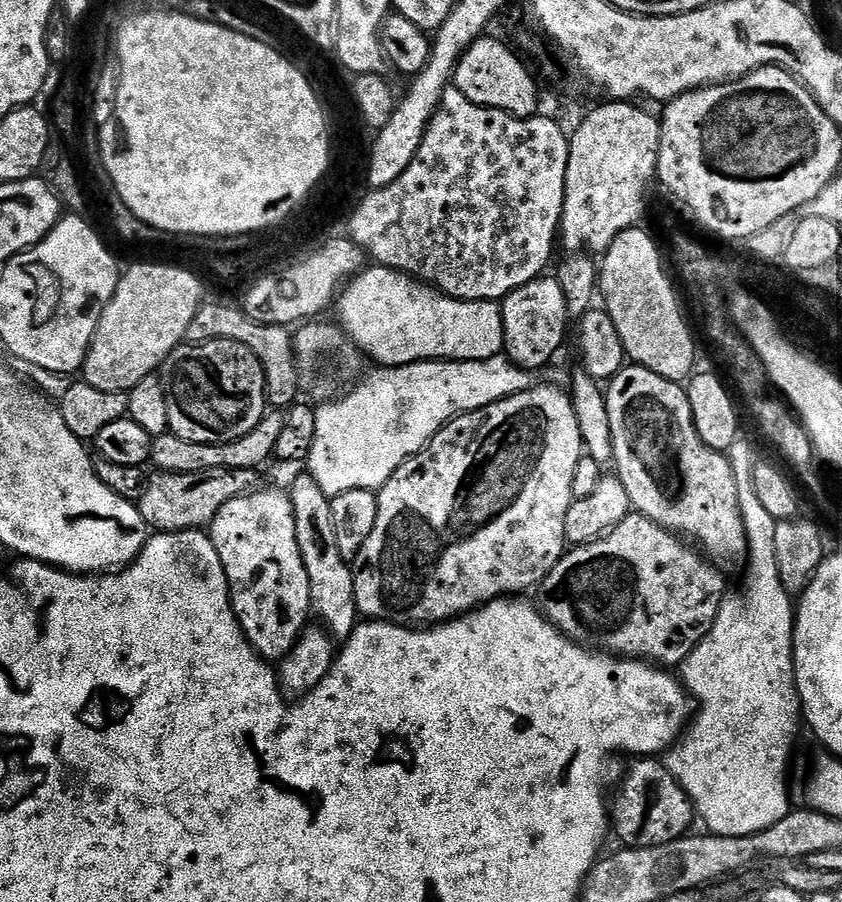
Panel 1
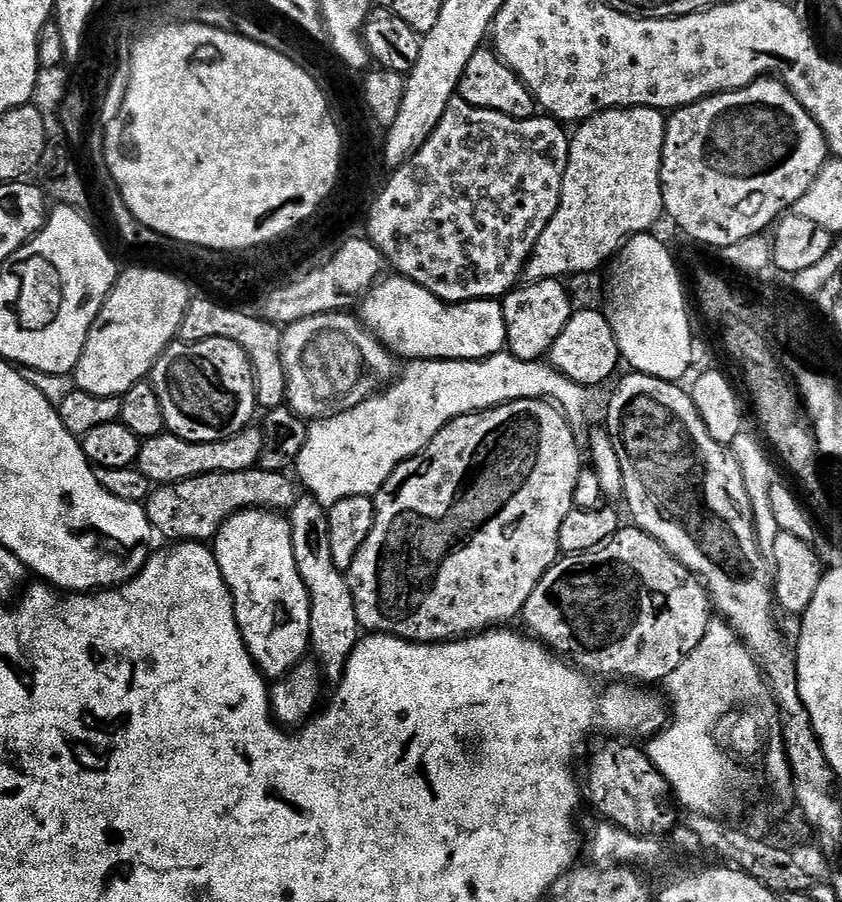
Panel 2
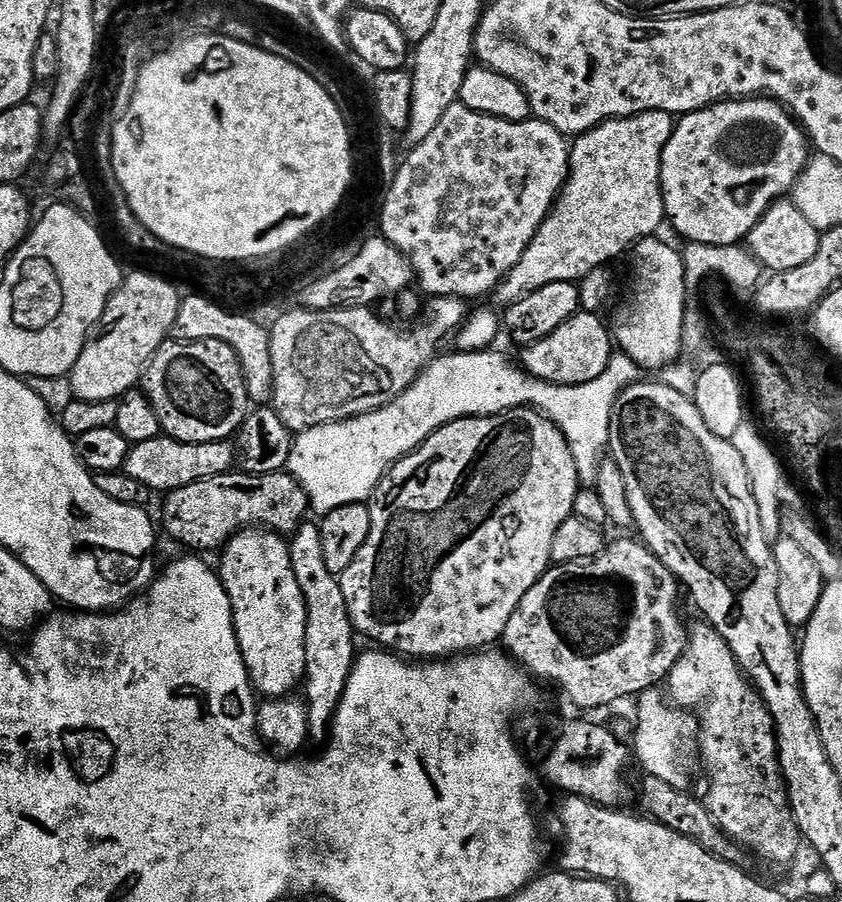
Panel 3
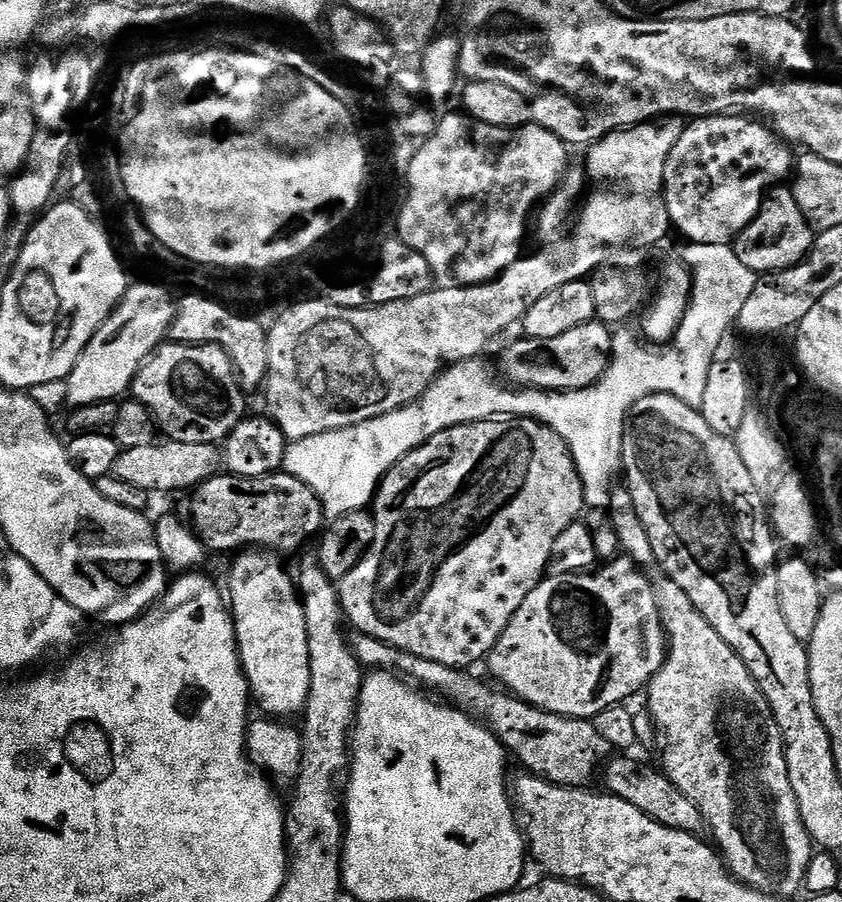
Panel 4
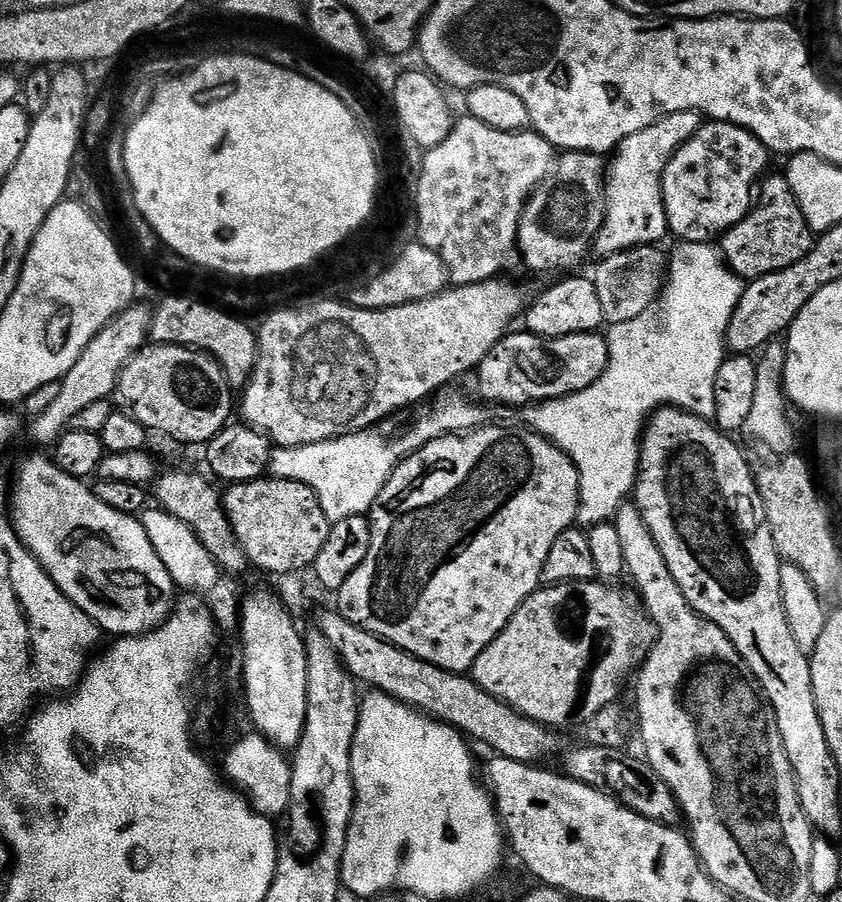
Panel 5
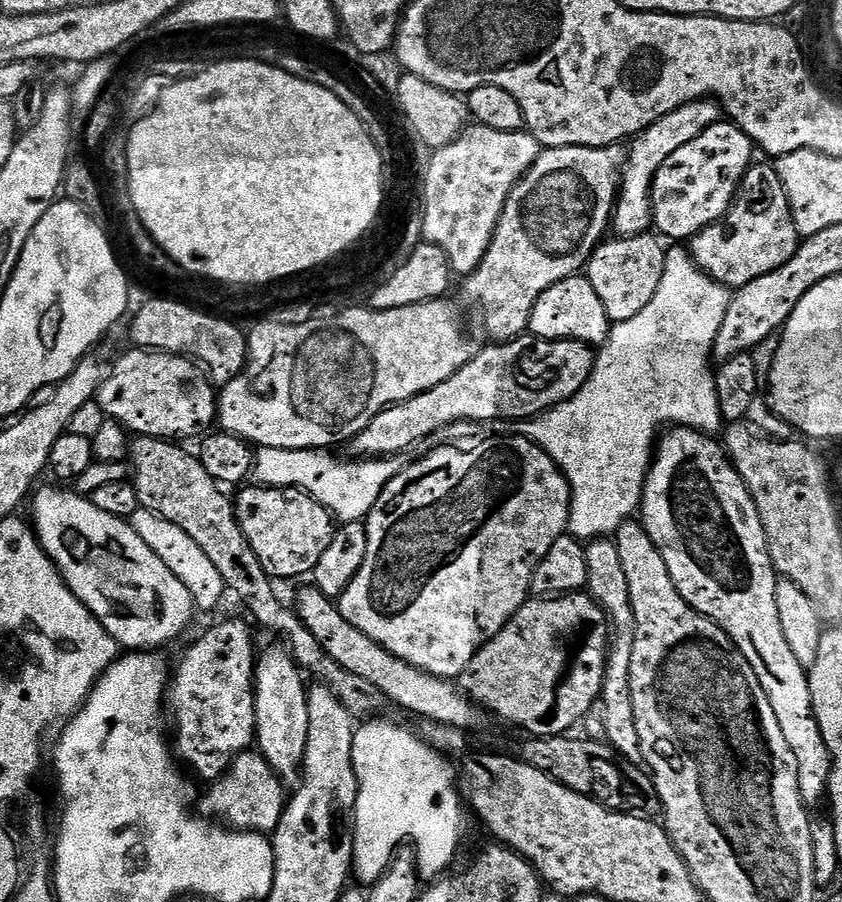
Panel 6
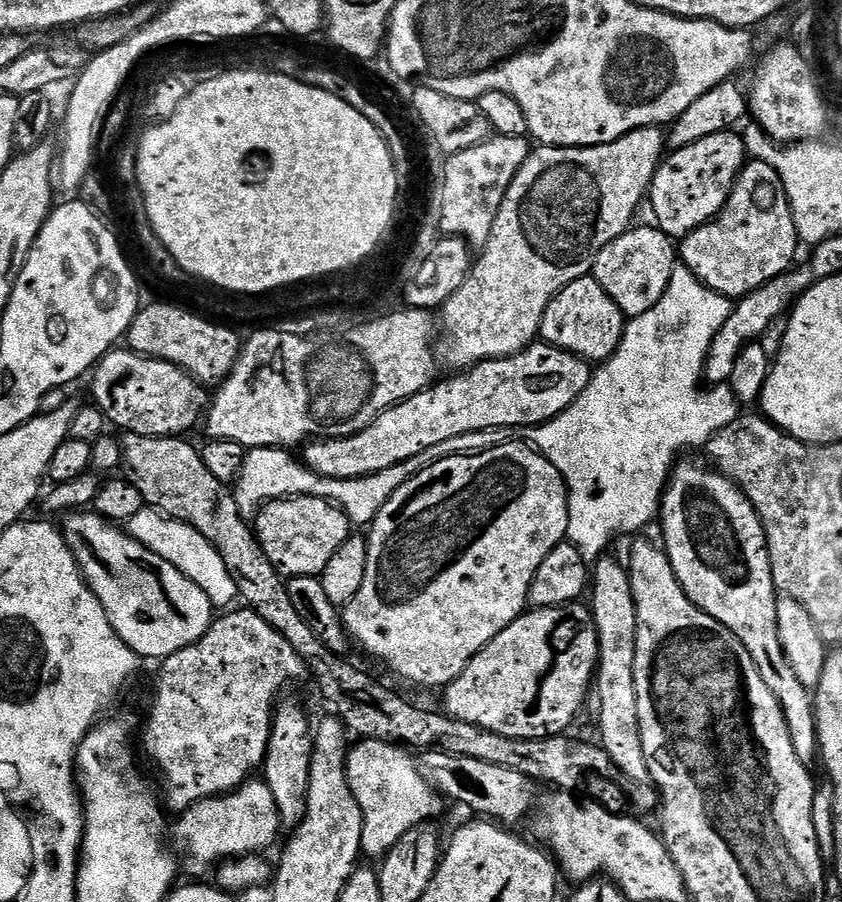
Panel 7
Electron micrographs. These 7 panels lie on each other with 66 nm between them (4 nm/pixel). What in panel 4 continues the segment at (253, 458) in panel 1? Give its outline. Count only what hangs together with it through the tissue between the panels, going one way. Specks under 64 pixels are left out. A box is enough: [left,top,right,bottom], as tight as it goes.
[110,439,221,494]

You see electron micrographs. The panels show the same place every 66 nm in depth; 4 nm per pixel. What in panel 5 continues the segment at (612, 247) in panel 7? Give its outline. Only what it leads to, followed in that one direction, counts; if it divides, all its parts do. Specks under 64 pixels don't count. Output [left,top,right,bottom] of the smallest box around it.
[516,152,666,325]

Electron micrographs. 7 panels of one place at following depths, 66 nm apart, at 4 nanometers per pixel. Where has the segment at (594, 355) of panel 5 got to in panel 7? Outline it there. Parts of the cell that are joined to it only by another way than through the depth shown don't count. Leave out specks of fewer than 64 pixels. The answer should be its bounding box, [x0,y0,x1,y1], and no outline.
[302,342,593,480]

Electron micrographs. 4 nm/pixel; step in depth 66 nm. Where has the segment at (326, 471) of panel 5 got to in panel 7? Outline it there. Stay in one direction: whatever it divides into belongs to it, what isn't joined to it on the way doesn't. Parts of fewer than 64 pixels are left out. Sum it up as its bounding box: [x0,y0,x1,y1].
[234,448,402,526]

